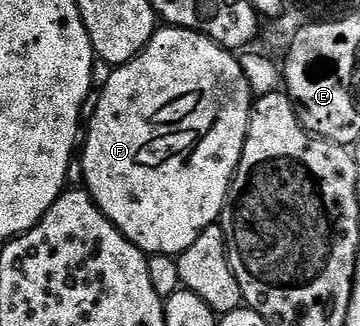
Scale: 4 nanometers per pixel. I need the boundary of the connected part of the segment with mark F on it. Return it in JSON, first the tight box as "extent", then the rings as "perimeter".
{"extent":[80,27,252,255],"perimeter":[[[162,27],[155,31],[148,44],[128,64],[115,68],[112,79],[108,79],[108,83],[97,94],[97,97],[93,102],[94,114],[91,117],[89,114],[88,124],[84,129],[84,144],[80,149],[82,177],[86,180],[84,182],[86,192],[100,207],[100,211],[104,211],[106,218],[143,253],[147,255],[183,253],[185,249],[192,247],[192,243],[196,243],[196,239],[200,239],[200,235],[209,225],[215,224],[221,218],[222,208],[230,190],[230,180],[234,177],[234,172],[238,169],[242,158],[250,126],[252,94],[248,87],[248,79],[244,79],[241,60],[231,50],[222,48],[215,41],[208,39],[203,33],[197,33],[194,29]]]}

